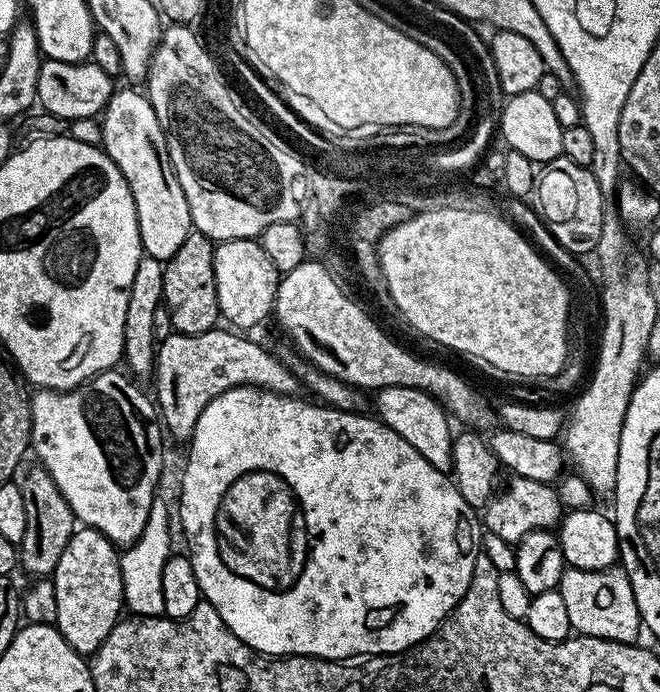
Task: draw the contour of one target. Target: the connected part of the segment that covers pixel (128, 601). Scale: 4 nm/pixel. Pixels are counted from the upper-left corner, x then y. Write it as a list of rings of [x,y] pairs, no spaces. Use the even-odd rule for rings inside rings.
[[[157,498],[153,500],[152,505],[150,506],[150,514],[146,518],[146,526],[142,530],[142,534],[140,537],[134,541],[134,543],[127,545],[123,549],[122,555],[120,556],[120,566],[121,566],[121,578],[124,583],[124,601],[123,603],[126,605],[127,611],[134,616],[164,616],[164,603],[162,602],[162,566],[166,566],[166,562],[168,561],[168,557],[173,555],[174,548],[172,548],[172,524],[174,528],[174,520],[168,517],[168,504],[163,498]]]

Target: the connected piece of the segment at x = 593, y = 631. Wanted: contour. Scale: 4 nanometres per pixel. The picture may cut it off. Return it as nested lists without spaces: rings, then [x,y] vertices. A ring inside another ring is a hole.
[[[613,566],[602,570],[578,570],[565,567],[560,587],[562,602],[570,613],[570,626],[573,633],[593,636],[603,640],[613,640],[619,644],[635,645],[642,633],[640,611],[630,586],[630,578],[623,567]]]

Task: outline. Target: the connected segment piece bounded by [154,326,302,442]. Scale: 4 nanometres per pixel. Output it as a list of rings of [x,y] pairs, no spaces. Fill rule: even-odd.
[[[217,326],[202,334],[182,334],[173,331],[159,341],[156,349],[154,400],[158,405],[158,416],[167,435],[176,440],[191,441],[192,431],[206,406],[218,394],[231,388],[264,388],[283,396],[296,396],[301,381],[275,356],[260,344],[247,340],[247,335],[227,327]]]

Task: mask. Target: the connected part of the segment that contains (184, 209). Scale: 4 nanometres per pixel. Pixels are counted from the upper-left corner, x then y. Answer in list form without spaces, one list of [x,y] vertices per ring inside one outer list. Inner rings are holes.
[[[124,88],[121,92],[120,89],[113,91],[108,106],[102,113],[102,125],[102,147],[120,167],[120,172],[132,191],[141,249],[147,255],[167,262],[174,250],[186,242],[193,226],[190,206],[186,202],[186,194],[182,194],[182,186],[170,162],[164,128],[158,122],[158,114],[154,114],[154,106],[143,91],[135,92],[132,88]]]

